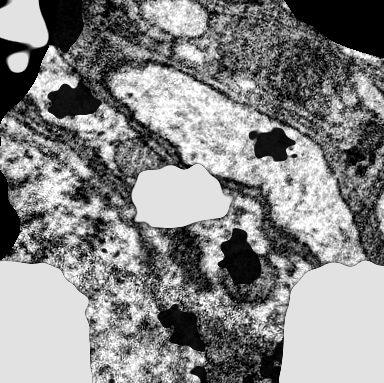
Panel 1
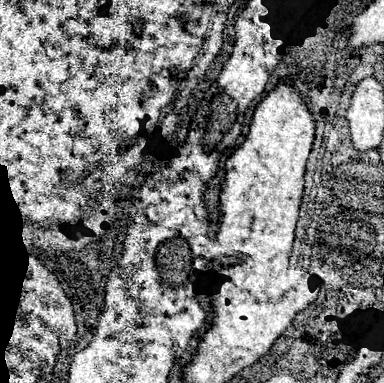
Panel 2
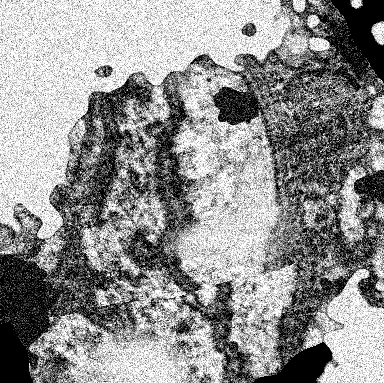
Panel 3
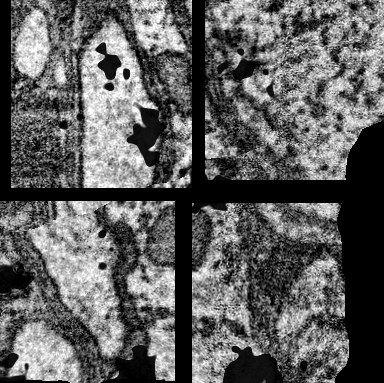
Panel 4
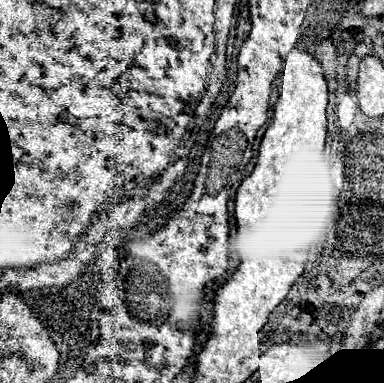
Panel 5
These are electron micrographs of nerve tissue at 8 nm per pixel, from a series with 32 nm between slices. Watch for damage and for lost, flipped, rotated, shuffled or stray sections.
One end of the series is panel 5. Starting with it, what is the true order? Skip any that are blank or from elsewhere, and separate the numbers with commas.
5, 1, 4, 2, 3

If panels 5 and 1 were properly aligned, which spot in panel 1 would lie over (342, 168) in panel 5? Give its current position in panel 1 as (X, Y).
(243, 75)

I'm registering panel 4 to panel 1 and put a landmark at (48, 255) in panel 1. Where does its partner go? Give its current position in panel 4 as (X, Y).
(306, 31)

